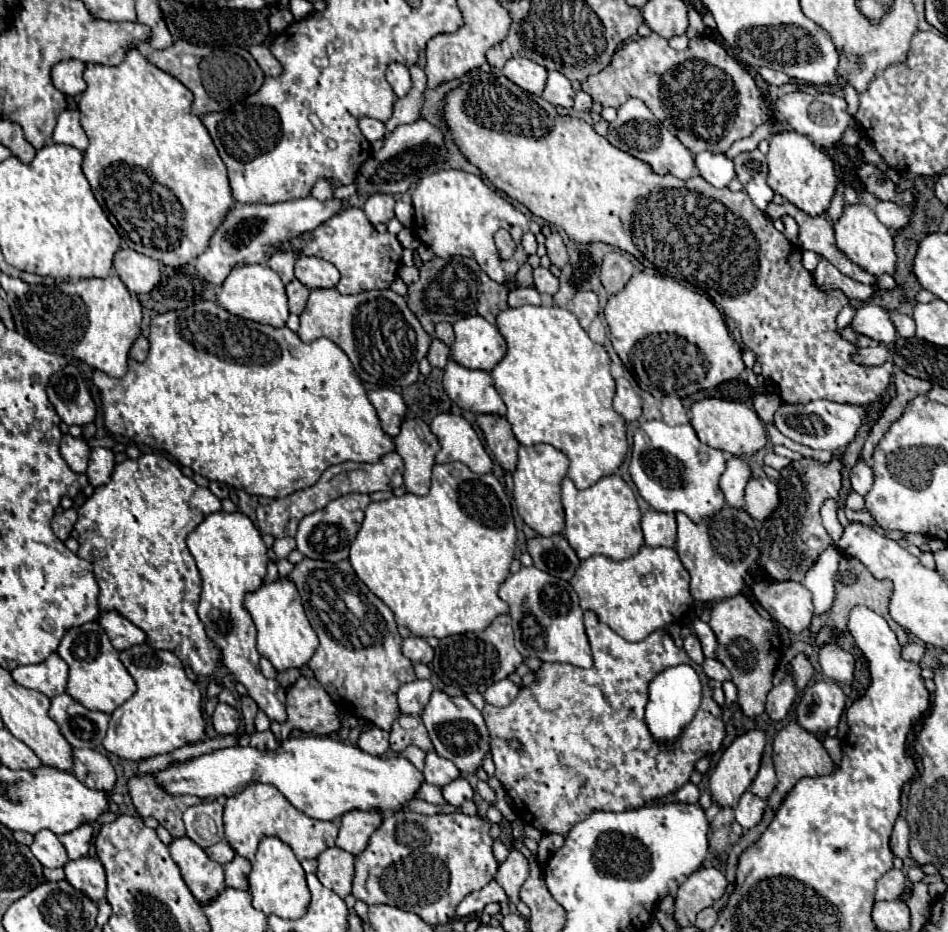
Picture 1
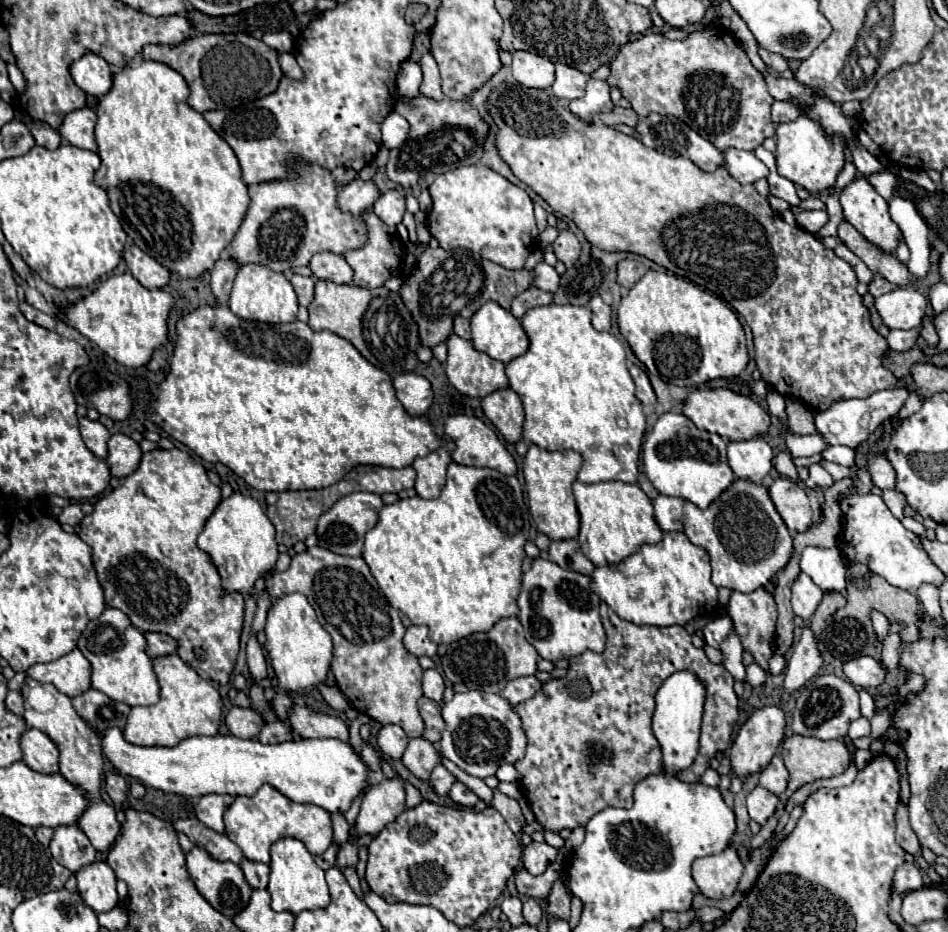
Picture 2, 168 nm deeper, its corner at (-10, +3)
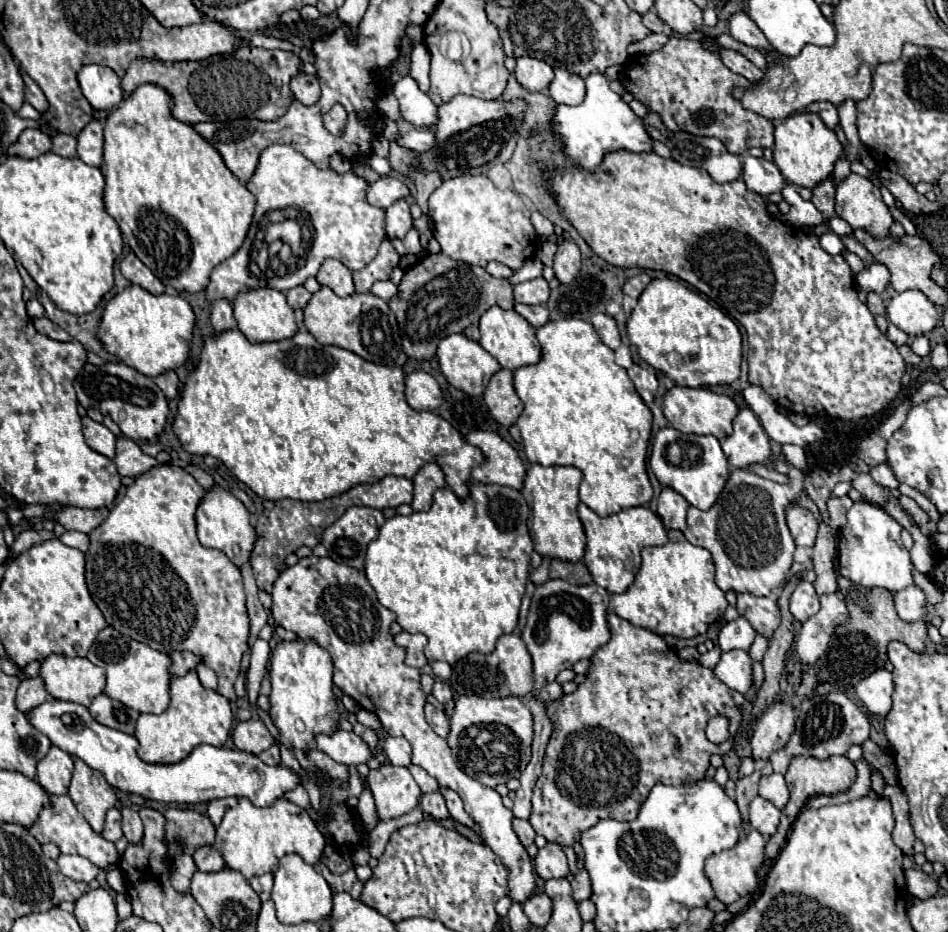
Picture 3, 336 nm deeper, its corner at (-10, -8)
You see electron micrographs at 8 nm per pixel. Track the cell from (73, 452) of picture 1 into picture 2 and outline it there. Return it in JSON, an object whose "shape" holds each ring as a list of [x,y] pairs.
{"shape":[[[80,418],[80,432],[84,438],[84,444],[100,458],[108,456],[108,448],[106,442],[110,438],[110,432],[104,424],[100,424],[98,420],[90,420],[90,418]]]}

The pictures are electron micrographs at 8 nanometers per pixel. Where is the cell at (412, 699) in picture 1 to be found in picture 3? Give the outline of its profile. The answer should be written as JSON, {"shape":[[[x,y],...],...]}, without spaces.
{"shape":[[[436,681],[434,687],[432,687],[432,695],[434,695],[440,703],[448,703],[448,701],[452,699],[452,689],[450,689],[446,683]]]}

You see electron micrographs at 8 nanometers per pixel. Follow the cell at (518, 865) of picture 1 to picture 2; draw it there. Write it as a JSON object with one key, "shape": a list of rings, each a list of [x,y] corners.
{"shape":[[[532,842],[530,846],[524,848],[522,862],[524,862],[524,868],[526,868],[530,874],[538,876],[538,874],[542,874],[550,864],[554,864],[556,856],[558,856],[558,850],[552,848],[550,844],[546,844],[546,842]]]}

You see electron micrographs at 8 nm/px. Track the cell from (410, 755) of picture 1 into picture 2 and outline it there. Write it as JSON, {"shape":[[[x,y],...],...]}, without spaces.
{"shape":[[[416,738],[416,740],[410,740],[402,756],[402,764],[420,780],[428,780],[434,766],[440,764],[440,754],[428,740]]]}

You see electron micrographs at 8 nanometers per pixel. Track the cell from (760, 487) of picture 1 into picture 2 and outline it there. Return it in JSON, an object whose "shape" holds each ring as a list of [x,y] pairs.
{"shape":[[[776,478],[770,484],[770,496],[776,504],[776,510],[784,518],[792,534],[806,532],[812,526],[812,508],[806,492],[788,478]]]}

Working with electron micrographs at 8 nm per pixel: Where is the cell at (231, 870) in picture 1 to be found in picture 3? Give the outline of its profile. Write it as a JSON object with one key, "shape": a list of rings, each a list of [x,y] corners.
{"shape":[[[272,873],[252,877],[252,879],[248,879],[248,883],[250,883],[250,887],[260,895],[262,901],[268,901],[268,899],[270,899],[270,891],[272,891]]]}

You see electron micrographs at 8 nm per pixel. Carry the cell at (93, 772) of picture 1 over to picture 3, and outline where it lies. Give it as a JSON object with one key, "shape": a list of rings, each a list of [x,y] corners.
{"shape":[[[120,807],[120,811],[122,811],[122,831],[124,831],[124,837],[130,843],[138,843],[142,839],[142,833],[144,833],[144,827],[142,827],[142,821],[138,817],[138,811],[134,811],[130,807]]]}

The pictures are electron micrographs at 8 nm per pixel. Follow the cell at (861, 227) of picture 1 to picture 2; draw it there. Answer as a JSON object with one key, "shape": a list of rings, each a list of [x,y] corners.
{"shape":[[[856,176],[842,192],[840,192],[840,206],[844,212],[844,220],[850,222],[866,240],[874,242],[878,248],[884,252],[894,252],[898,242],[900,242],[900,228],[898,224],[890,218],[888,212],[888,202],[874,190],[874,186],[864,178]]]}

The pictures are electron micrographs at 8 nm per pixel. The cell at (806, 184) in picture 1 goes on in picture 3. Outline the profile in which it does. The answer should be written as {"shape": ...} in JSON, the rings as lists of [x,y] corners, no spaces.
{"shape":[[[794,113],[786,117],[782,123],[776,125],[774,137],[776,137],[774,163],[780,167],[780,173],[784,175],[784,179],[798,187],[814,189],[816,185],[826,181],[832,175],[834,165],[844,151],[836,133],[830,131],[822,123],[822,119],[814,113]]]}

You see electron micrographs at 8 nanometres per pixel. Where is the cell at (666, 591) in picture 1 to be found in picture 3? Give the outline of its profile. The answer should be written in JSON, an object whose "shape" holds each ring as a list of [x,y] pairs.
{"shape":[[[668,531],[668,543],[642,549],[642,565],[634,583],[624,591],[610,595],[608,609],[628,619],[634,627],[650,629],[658,635],[690,639],[704,635],[708,625],[718,621],[728,603],[724,591],[714,583],[714,561],[704,547],[686,541],[680,531]]]}

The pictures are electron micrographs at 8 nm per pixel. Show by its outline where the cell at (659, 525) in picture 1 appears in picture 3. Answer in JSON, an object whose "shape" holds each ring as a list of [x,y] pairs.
{"shape":[[[664,487],[660,497],[658,497],[656,513],[658,513],[658,517],[662,519],[662,523],[668,531],[670,529],[684,531],[684,527],[686,527],[686,509],[688,507],[690,507],[690,503],[680,493]]]}

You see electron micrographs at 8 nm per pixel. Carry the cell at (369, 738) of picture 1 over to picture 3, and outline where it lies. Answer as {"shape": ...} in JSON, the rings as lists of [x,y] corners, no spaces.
{"shape":[[[388,737],[384,741],[384,753],[392,765],[410,765],[410,743],[404,737]]]}

